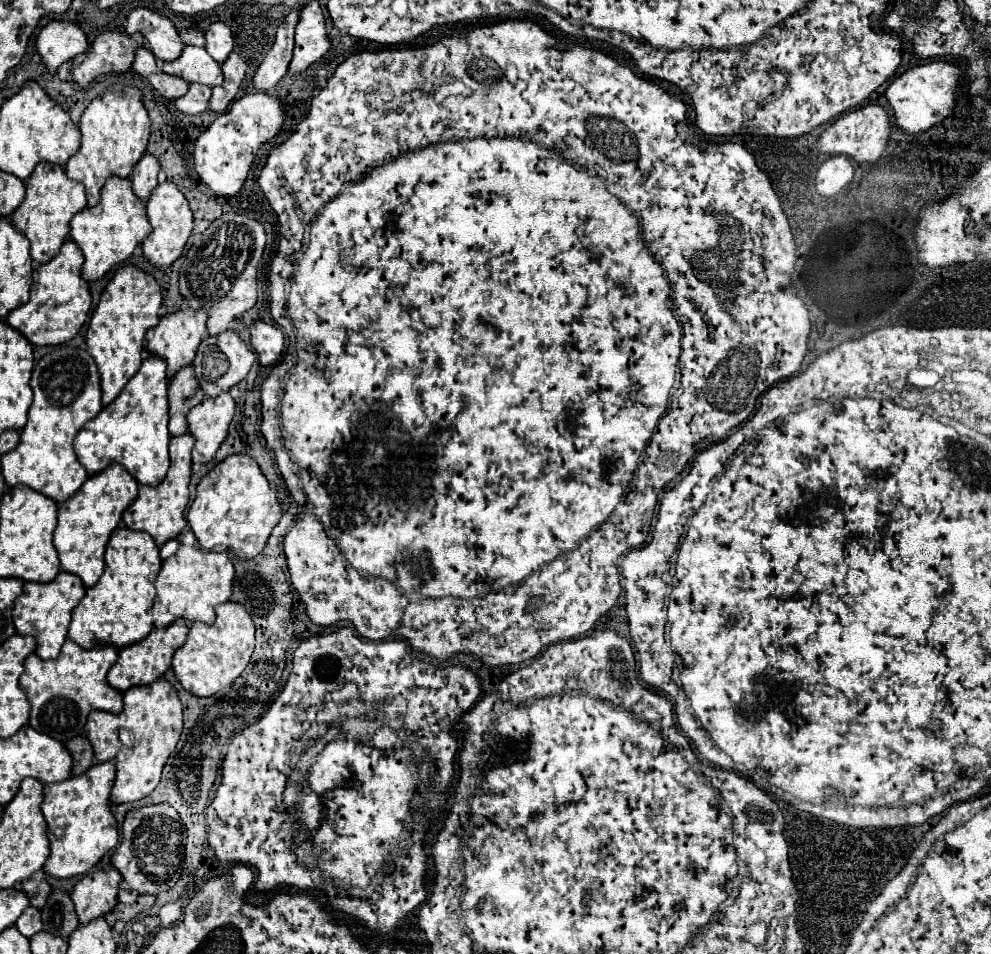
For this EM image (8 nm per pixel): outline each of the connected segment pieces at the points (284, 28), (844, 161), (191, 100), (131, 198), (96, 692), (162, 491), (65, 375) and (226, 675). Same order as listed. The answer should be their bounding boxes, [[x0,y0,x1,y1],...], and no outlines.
[[253,8,301,92],[815,156,853,198],[175,84,211,114],[69,176,151,282],[19,640,123,744],[123,434,193,546],[3,346,101,504],[173,602,255,696]]

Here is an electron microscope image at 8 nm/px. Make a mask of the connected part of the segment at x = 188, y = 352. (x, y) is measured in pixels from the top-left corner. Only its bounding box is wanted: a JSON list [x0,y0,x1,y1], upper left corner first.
[145,308,207,380]

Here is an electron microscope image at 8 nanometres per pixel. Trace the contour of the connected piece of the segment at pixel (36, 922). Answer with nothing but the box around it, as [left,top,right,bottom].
[15,906,41,938]

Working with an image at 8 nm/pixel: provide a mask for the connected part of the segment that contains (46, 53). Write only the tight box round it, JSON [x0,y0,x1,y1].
[37,20,89,74]

